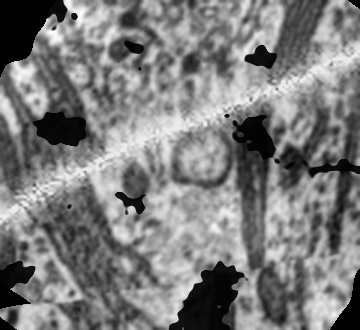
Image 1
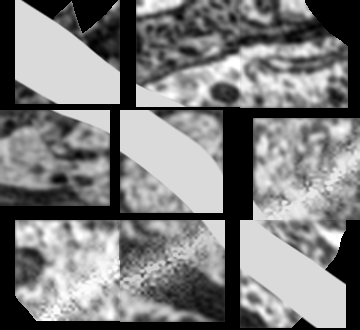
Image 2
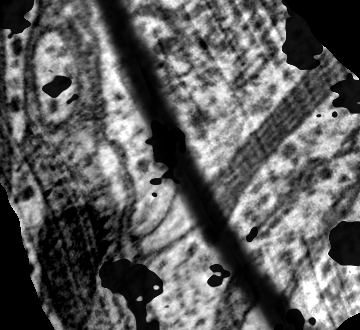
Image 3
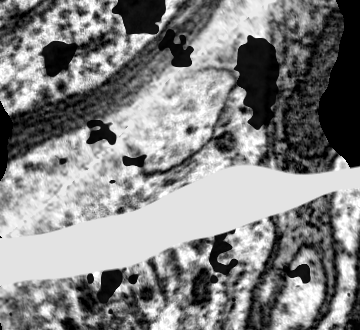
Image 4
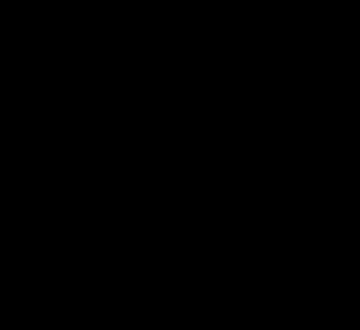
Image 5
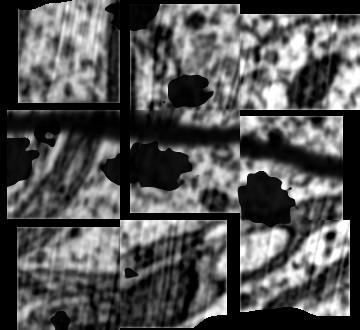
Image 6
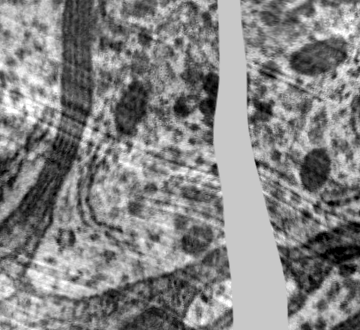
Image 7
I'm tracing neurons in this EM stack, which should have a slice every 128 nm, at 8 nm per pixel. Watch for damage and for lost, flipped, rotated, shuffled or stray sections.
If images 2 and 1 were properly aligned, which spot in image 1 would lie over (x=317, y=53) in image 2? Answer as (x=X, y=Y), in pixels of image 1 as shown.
(x=73, y=61)

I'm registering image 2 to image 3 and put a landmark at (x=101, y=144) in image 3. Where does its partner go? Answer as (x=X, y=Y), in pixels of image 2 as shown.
(x=222, y=45)

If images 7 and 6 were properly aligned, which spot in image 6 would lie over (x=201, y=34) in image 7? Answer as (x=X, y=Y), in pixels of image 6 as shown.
(x=236, y=62)

